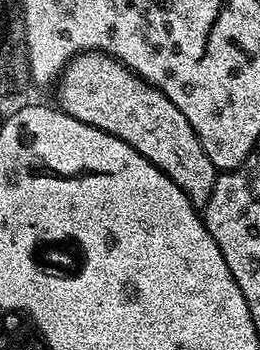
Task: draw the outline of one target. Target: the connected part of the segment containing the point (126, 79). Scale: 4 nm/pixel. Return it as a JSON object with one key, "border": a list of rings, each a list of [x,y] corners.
{"border":[[[83,51],[74,56],[57,80],[57,106],[64,113],[84,121],[84,125],[100,129],[120,141],[124,141],[140,157],[144,157],[164,177],[172,181],[186,194],[191,203],[205,205],[212,193],[219,172],[212,165],[200,137],[188,125],[188,117],[160,93],[151,83],[127,69],[120,60],[103,51]]]}

